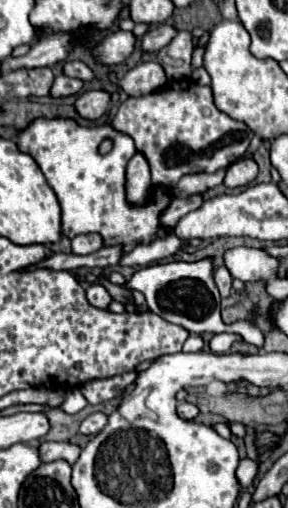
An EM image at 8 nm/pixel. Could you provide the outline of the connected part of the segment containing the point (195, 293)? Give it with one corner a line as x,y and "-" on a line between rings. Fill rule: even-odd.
201,258
197,262
167,262
167,264
153,264
147,268
137,270
125,284
127,290
137,290
147,298
147,306
151,312
159,314
171,324
179,324
187,328
191,334
205,334
205,332
239,334
243,340
261,348
263,332
249,322
233,322
225,324
221,320
221,296
213,282
213,258

